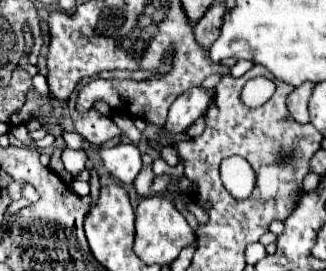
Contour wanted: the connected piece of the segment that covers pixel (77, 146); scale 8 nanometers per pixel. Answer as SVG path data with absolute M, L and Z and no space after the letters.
M62 128L60 134L62 134L62 138L64 138L64 142L66 142L68 148L72 148L72 150L88 150L88 148L84 146L83 138L79 134L76 134L76 132L68 132L68 130Z

